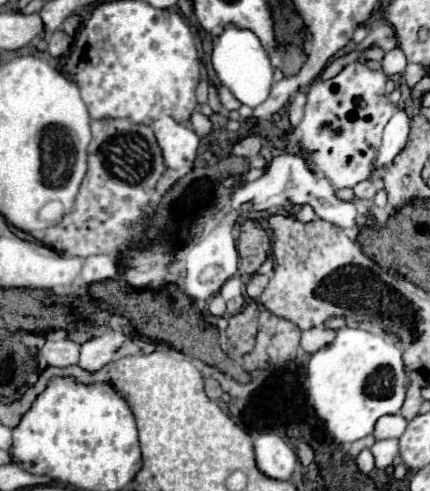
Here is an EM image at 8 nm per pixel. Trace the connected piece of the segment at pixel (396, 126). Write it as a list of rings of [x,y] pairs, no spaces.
[[[399,108],[383,130],[383,144],[381,144],[379,156],[377,156],[377,170],[373,172],[371,180],[381,180],[383,170],[379,170],[379,168],[393,162],[393,158],[403,150],[407,136],[409,136],[409,116],[403,108]]]

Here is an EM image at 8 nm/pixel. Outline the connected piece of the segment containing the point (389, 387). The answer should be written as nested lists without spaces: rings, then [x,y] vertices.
[[[341,328],[335,342],[315,352],[307,366],[309,402],[337,444],[355,442],[373,432],[379,416],[397,414],[405,400],[407,376],[401,350],[359,328]]]

